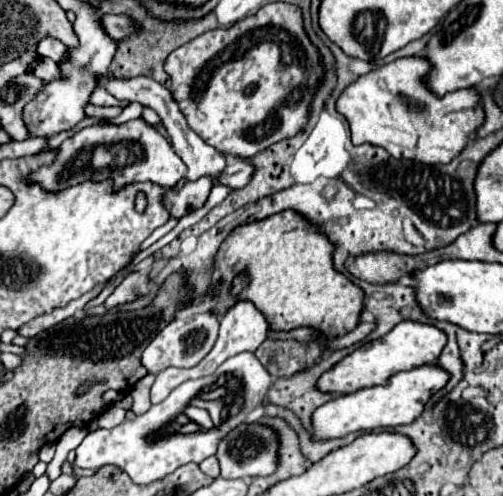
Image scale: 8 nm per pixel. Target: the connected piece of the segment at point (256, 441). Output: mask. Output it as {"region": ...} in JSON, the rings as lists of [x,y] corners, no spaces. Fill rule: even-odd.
{"region":[[[240,424],[236,430],[232,430],[228,434],[228,438],[224,438],[224,442],[220,442],[218,446],[218,460],[220,460],[220,468],[222,468],[222,478],[254,478],[254,476],[270,476],[276,470],[276,432],[260,426],[260,424]]]}

